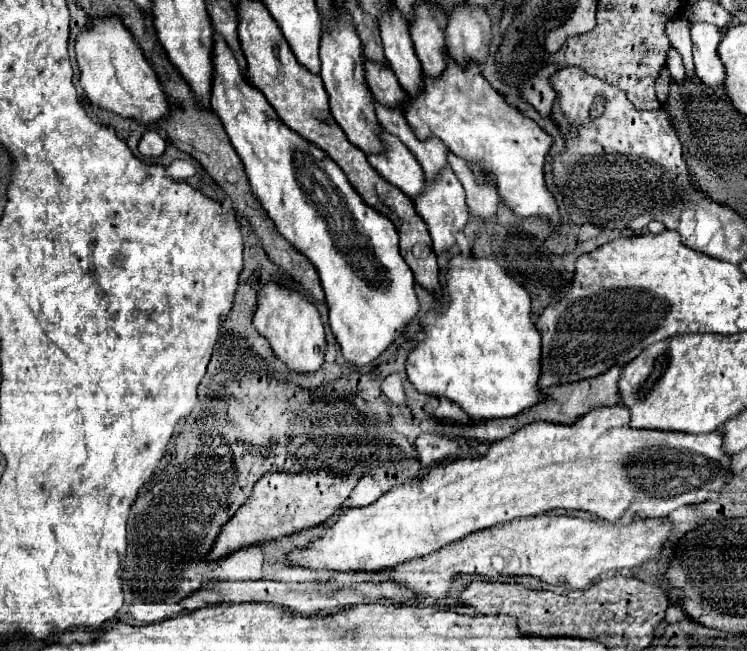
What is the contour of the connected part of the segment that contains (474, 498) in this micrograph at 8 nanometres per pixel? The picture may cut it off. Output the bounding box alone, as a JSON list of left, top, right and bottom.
[290,406,730,576]

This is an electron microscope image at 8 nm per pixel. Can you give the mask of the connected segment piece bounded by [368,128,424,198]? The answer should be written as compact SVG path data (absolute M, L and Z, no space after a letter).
M382 128L380 136L384 144L388 144L388 152L384 152L384 156L368 154L368 162L382 178L398 186L406 196L416 198L424 188L424 172L420 164L416 162L412 152L400 140L396 140L396 136L388 134Z

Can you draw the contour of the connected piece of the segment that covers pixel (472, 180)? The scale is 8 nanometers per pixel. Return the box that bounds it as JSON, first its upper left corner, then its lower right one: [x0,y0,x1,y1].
[448,152,498,218]

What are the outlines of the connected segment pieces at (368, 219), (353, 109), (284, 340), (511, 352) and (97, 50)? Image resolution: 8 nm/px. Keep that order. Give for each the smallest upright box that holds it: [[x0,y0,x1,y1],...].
[[210,30,418,366],[320,4,384,152],[254,282,324,372],[406,256,542,422],[76,18,170,124]]

